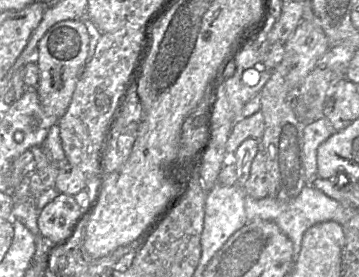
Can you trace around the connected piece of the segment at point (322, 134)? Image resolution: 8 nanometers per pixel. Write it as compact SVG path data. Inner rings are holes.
M326 118L318 119L305 125L304 138L304 169L306 184L312 183L317 177L317 149L334 132L330 122Z

